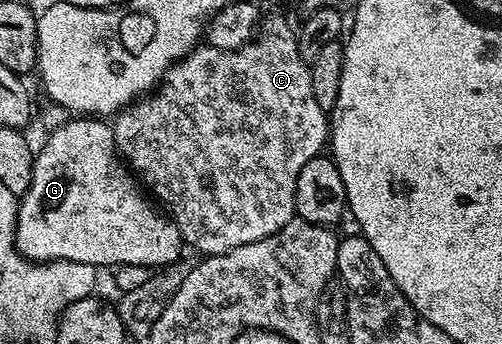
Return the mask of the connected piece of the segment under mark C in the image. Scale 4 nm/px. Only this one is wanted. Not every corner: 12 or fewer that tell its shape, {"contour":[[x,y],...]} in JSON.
{"contour":[[282,16],[192,49],[114,141],[206,256],[295,219],[328,113]]}

